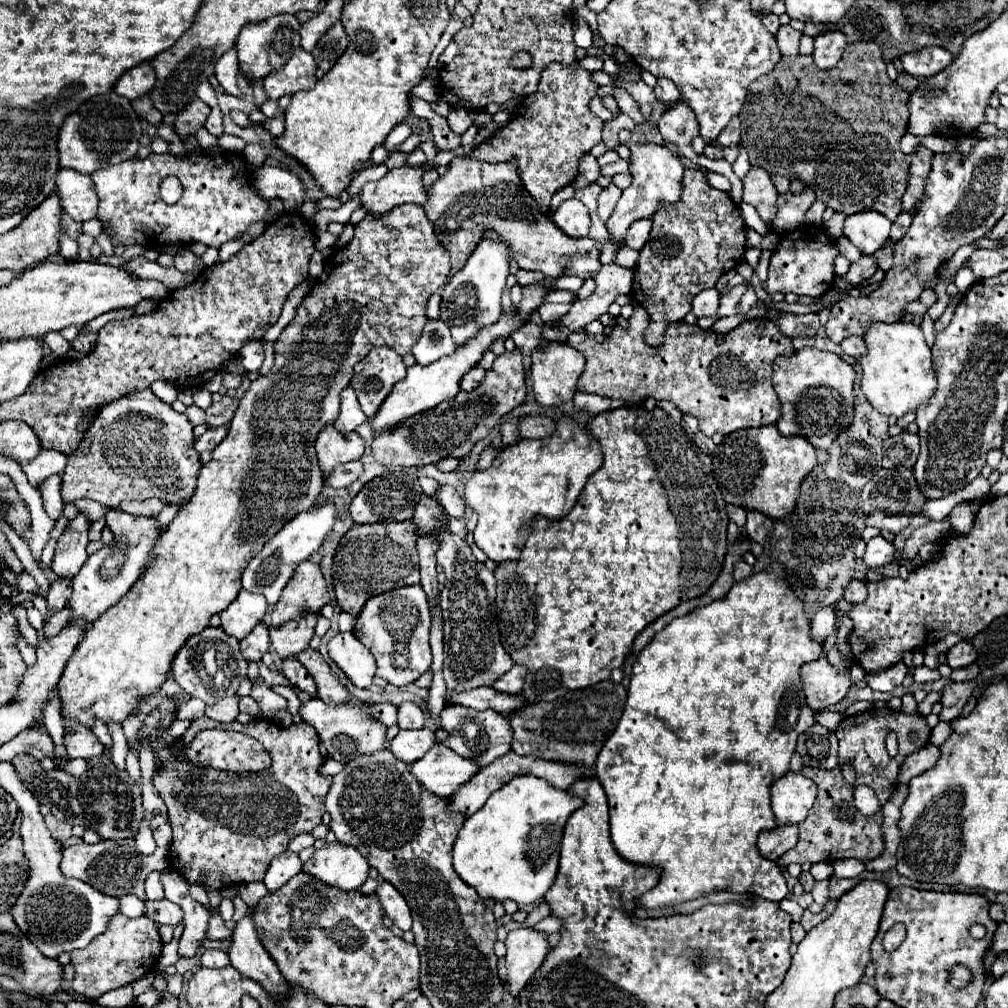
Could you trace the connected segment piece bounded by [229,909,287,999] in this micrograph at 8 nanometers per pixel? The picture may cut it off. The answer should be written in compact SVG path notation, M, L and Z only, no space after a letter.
M249 909L247 915L241 921L237 921L233 929L229 959L239 973L261 981L261 985L265 985L265 989L269 989L271 995L277 995L281 999L287 993L285 979L281 977L275 961L269 957L269 953L259 941L253 923L253 909Z

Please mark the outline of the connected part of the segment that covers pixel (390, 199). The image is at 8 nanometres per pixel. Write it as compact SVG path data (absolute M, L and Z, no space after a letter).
M403 165L399 169L389 169L385 177L379 181L371 181L361 189L361 205L369 209L369 213L381 215L389 209L403 203L427 203L427 193L423 187L425 165L409 167Z

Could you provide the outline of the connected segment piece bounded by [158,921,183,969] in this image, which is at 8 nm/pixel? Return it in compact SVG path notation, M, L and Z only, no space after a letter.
M183 921L174 928L173 939L169 943L163 945L161 957L158 959L158 963L162 969L174 965L179 959L178 943L181 933L183 933Z

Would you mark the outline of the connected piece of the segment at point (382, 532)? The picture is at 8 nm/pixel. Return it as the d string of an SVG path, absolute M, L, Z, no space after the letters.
M413 521L353 525L339 541L333 557L333 587L339 607L351 615L359 615L369 597L403 585L417 585L419 555L415 543Z

